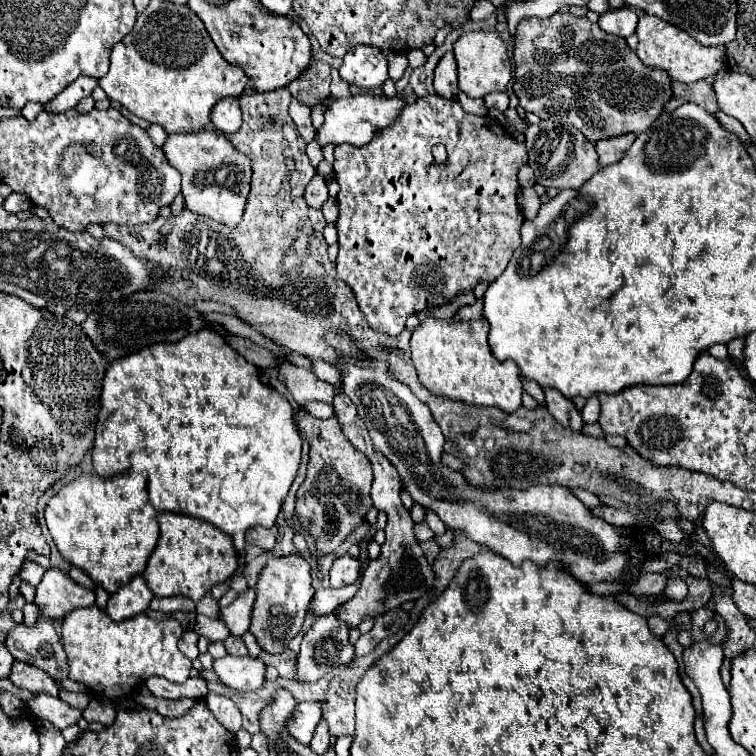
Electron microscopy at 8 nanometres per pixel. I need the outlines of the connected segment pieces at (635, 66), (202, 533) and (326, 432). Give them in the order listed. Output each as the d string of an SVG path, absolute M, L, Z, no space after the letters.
M556 12L550 18L524 18L514 34L514 64L514 94L518 96L520 106L542 120L576 126L590 142L630 132L646 132L664 112L664 104L672 98L672 80L664 70L644 66L624 38L606 34L586 16L576 18L570 12Z
M172 512L158 514L160 540L148 560L144 578L154 596L186 596L198 602L214 584L226 582L238 568L236 548L228 534L216 526Z
M298 410L296 426L308 446L308 472L296 494L296 518L300 530L312 536L318 556L324 558L340 550L354 528L366 522L366 512L372 508L372 468L368 458L348 444L336 416L320 420L310 412Z

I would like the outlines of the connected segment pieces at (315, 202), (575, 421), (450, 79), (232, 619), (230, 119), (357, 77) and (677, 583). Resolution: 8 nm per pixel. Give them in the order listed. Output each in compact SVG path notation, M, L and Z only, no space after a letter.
M314 176L308 186L306 186L306 192L304 192L304 200L310 208L316 208L316 210L322 210L322 204L328 200L328 186L326 186L326 180L322 176Z
M546 388L544 396L546 396L546 408L558 424L564 424L566 428L572 428L574 432L582 430L584 426L582 416L570 398L564 398L560 392L556 392L556 388Z
M452 52L444 54L434 70L434 90L444 98L456 98L460 92L456 82L456 60Z
M248 588L244 594L238 594L238 598L228 608L222 608L220 618L226 622L226 626L234 636L242 636L250 628L252 604L254 604L254 588Z
M236 98L218 100L216 106L212 108L210 120L224 134L236 132L242 124L242 114L240 114L240 108L238 108L238 100Z
M366 44L354 46L342 58L340 76L350 84L358 84L360 88L380 88L388 80L386 56L380 48L372 48Z
M668 580L668 588L664 590L664 594L670 596L672 600L680 602L680 600L686 598L686 594L688 594L688 586L686 586L686 582L682 582L682 580L674 580L674 582Z

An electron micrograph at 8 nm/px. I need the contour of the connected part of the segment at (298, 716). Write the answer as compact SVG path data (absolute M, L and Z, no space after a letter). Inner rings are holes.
M302 702L296 706L296 710L288 722L288 730L298 742L310 744L312 734L316 732L316 724L320 724L322 704L324 702Z

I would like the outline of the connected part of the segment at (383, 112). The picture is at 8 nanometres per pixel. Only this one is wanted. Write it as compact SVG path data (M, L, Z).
M404 88L400 94L396 94L394 98L386 98L386 96L372 96L372 94L362 94L362 96L350 96L350 98L340 98L332 104L332 108L328 108L326 112L326 120L324 126L318 132L318 142L320 146L326 144L352 144L352 146L364 146L372 140L372 136L376 134L376 130L380 128L388 128L388 124L394 124L404 106L406 106L406 96L412 94L412 88Z

